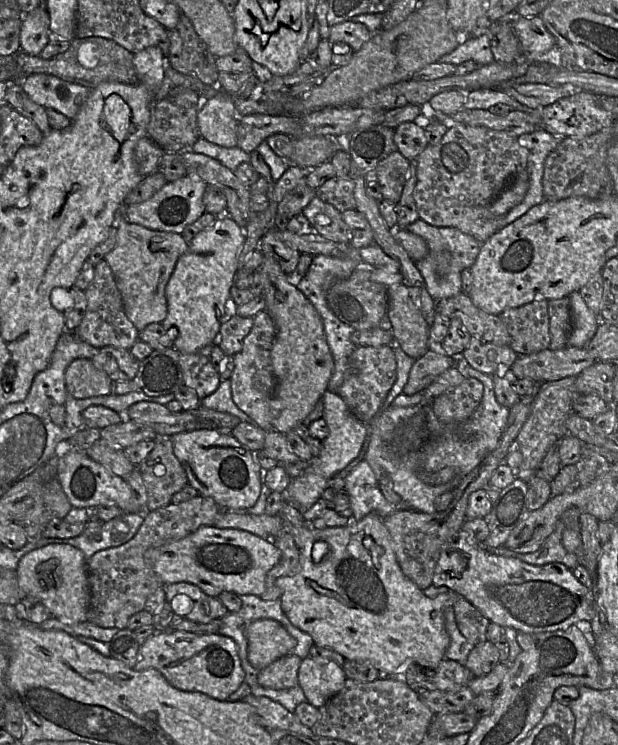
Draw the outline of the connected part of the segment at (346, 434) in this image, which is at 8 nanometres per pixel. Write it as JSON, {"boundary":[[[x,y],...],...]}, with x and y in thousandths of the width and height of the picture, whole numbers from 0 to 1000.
{"boundary":[[[529,523],[521,530],[521,538],[521,561],[529,569],[532,583],[521,592],[523,599],[518,611],[498,619],[503,621],[498,635],[472,643],[461,662],[468,674],[476,674],[487,689],[503,682],[519,668],[521,660],[536,654],[536,647],[540,642],[558,642],[576,623],[584,619],[579,613],[597,581],[594,570],[568,554],[560,541],[545,528]]]}

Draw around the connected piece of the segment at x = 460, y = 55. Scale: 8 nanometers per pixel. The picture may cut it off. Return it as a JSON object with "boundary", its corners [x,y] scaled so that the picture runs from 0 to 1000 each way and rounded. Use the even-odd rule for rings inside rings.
{"boundary":[[[783,44],[773,50],[744,50],[739,64],[727,72],[715,75],[712,85],[743,89],[756,82],[767,82],[775,89],[799,83],[793,63],[793,50]]]}

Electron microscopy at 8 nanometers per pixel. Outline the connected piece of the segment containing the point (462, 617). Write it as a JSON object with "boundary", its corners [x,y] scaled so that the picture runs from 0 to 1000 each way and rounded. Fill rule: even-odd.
{"boundary":[[[744,801],[733,812],[738,838],[746,851],[765,866],[788,860],[790,830],[751,801]]]}

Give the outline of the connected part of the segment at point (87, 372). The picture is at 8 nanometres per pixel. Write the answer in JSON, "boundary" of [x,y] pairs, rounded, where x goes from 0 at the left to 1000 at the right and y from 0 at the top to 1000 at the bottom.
{"boundary":[[[123,482],[105,498],[107,523],[123,536],[176,530],[184,514],[147,482]]]}

